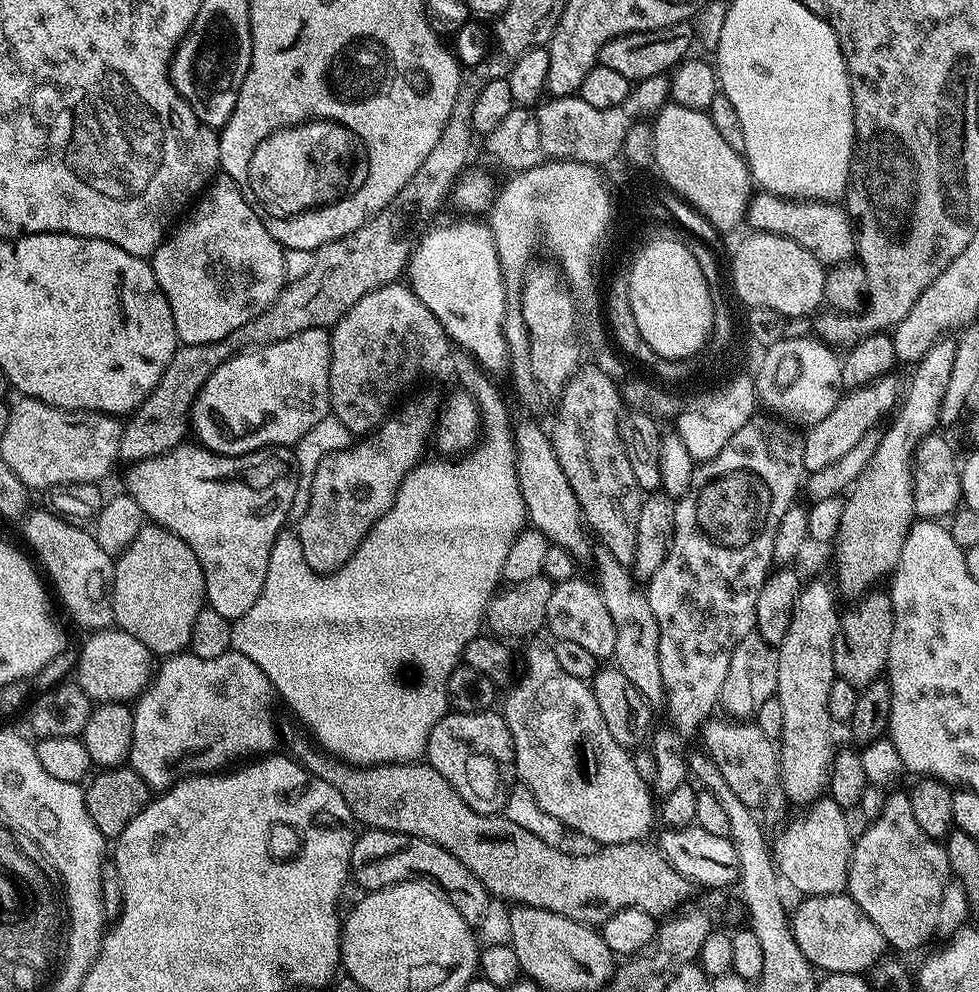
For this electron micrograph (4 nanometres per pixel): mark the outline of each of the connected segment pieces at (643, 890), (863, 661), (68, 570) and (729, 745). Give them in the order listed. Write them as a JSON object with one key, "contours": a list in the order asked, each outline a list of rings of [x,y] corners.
{"contours":[[[[283,729],[282,740],[288,743],[287,751],[291,753],[297,764],[301,764],[309,774],[322,778],[322,782],[330,782],[338,794],[342,794],[346,806],[350,806],[350,814],[356,819],[357,825],[365,829],[381,828],[387,832],[401,832],[414,838],[422,838],[426,842],[434,842],[434,846],[442,846],[446,854],[454,854],[470,874],[474,874],[486,886],[493,897],[513,905],[525,904],[538,910],[550,910],[554,914],[562,914],[566,918],[576,920],[579,924],[589,926],[603,925],[618,910],[637,908],[646,910],[646,914],[660,918],[671,913],[688,894],[690,881],[678,870],[674,870],[664,860],[659,847],[648,845],[648,842],[635,840],[625,844],[606,844],[599,850],[592,850],[589,856],[567,856],[563,847],[542,842],[530,830],[522,830],[522,826],[510,822],[502,814],[491,816],[482,814],[470,806],[434,770],[427,762],[409,762],[406,764],[349,764],[348,761],[325,751],[307,731]]],[[[868,590],[853,608],[844,608],[840,618],[840,629],[834,638],[834,670],[837,677],[857,690],[870,682],[881,679],[888,667],[890,634],[894,634],[892,598],[887,591]]],[[[45,510],[45,512],[32,512],[29,511],[27,515],[23,517],[22,523],[24,523],[24,536],[26,539],[28,539],[28,544],[30,547],[33,548],[34,551],[36,551],[35,559],[38,561],[40,559],[39,567],[43,569],[45,568],[46,571],[48,571],[47,579],[50,581],[52,579],[51,587],[54,589],[56,587],[56,592],[58,595],[60,595],[60,600],[62,603],[64,603],[64,608],[66,611],[69,612],[70,615],[72,615],[72,620],[74,623],[77,624],[80,628],[88,628],[87,630],[99,630],[102,628],[107,628],[109,625],[113,623],[112,618],[112,569],[114,567],[114,558],[110,554],[106,554],[106,550],[102,550],[102,546],[98,546],[98,542],[96,541],[95,535],[91,531],[85,530],[81,525],[73,524],[71,520],[65,520],[62,516],[57,516],[55,512],[51,510]]],[[[709,718],[702,725],[704,744],[708,756],[722,770],[722,778],[734,795],[744,805],[753,810],[759,809],[764,803],[766,793],[780,775],[780,757],[777,745],[754,722],[744,718],[729,718],[730,720],[716,720]]]]}

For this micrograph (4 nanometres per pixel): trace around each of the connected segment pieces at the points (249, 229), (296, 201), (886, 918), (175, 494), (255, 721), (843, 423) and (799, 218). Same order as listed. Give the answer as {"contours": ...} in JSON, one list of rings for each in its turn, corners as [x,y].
{"contours":[[[[217,175],[195,201],[192,217],[188,221],[185,219],[152,253],[150,263],[154,278],[162,294],[166,294],[166,302],[170,302],[176,338],[181,345],[218,342],[249,324],[258,314],[268,311],[280,297],[286,283],[285,248],[272,237],[270,230],[266,230],[261,213],[255,208],[256,213],[252,206],[253,201],[241,185],[228,176]]],[[[329,120],[307,121],[270,132],[250,158],[247,189],[271,219],[292,217],[308,208],[335,203],[344,192],[343,170],[355,140],[343,124]]],[[[889,791],[884,798],[884,805],[878,815],[867,825],[859,836],[855,837],[852,846],[852,857],[848,859],[847,895],[878,926],[885,945],[900,952],[912,952],[920,948],[938,928],[938,914],[942,906],[942,890],[950,879],[950,869],[943,843],[930,834],[923,832],[914,819],[914,809],[910,807],[908,792]]],[[[185,442],[178,448],[167,452],[165,456],[155,456],[149,460],[138,460],[131,465],[128,472],[127,495],[132,496],[142,506],[145,517],[153,524],[160,524],[163,528],[169,528],[198,558],[198,562],[204,567],[204,595],[206,597],[207,607],[218,610],[222,618],[227,620],[237,620],[258,602],[258,594],[262,594],[262,582],[266,582],[266,565],[270,563],[270,550],[274,550],[274,538],[278,538],[280,532],[285,531],[288,515],[292,512],[292,503],[296,500],[296,480],[298,473],[296,471],[296,454],[291,447],[287,448],[260,448],[257,452],[247,452],[241,456],[217,456],[214,452],[209,452],[204,448],[196,450],[190,442]]],[[[229,650],[222,658],[198,658],[191,654],[167,657],[155,669],[147,688],[140,693],[132,708],[134,730],[130,738],[127,767],[137,772],[151,790],[163,790],[177,784],[185,776],[219,772],[233,762],[268,754],[278,744],[278,728],[268,710],[274,701],[272,683],[246,658],[246,654]]],[[[892,374],[880,376],[869,384],[851,389],[847,394],[841,395],[834,410],[830,410],[830,414],[826,414],[822,422],[813,424],[807,429],[808,436],[806,432],[803,437],[805,473],[811,474],[822,470],[830,466],[830,462],[838,462],[846,454],[850,454],[850,450],[854,450],[854,446],[858,446],[858,442],[862,442],[862,438],[873,431],[871,428],[897,407],[902,396],[902,384],[894,377]]],[[[760,190],[748,201],[746,224],[752,232],[769,232],[798,242],[798,246],[810,250],[810,254],[814,254],[814,258],[818,258],[825,266],[853,259],[856,250],[852,219],[836,202],[789,198]]]]}

